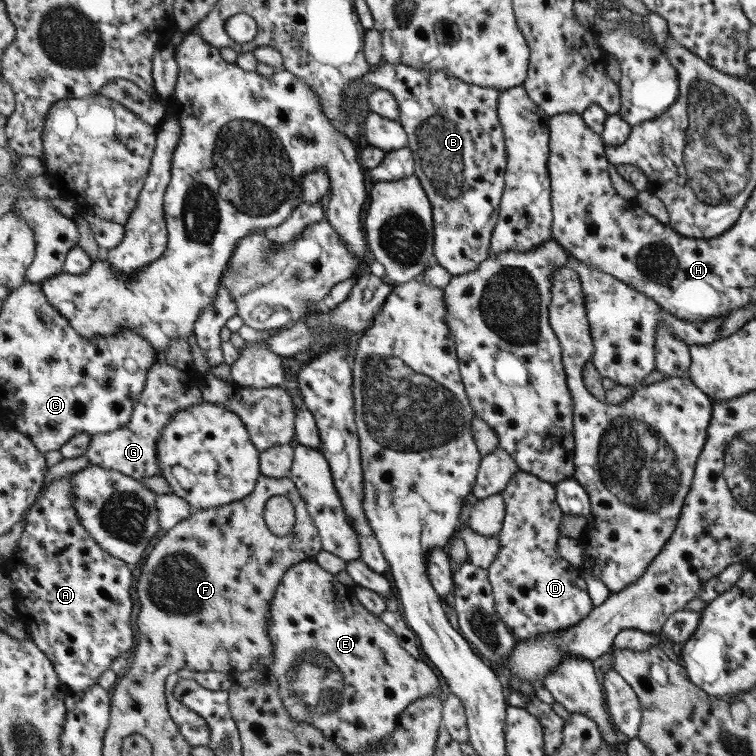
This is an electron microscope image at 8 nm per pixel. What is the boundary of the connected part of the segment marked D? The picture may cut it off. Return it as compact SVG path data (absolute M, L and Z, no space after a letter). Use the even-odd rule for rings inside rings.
M517 472L502 492L506 502L504 527L498 535L501 550L488 571L496 596L495 615L501 616L520 640L533 640L542 634L568 630L592 614L593 599L586 589L583 571L565 560L559 552L563 509L557 500L556 484L543 481L529 472Z

